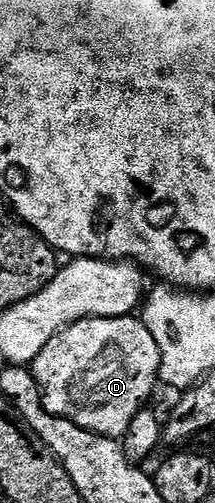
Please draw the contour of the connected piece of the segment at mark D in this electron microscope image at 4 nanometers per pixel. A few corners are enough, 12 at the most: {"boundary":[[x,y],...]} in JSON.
{"boundary":[[140,317],[79,320],[31,363],[41,399],[120,439],[161,352]]}

